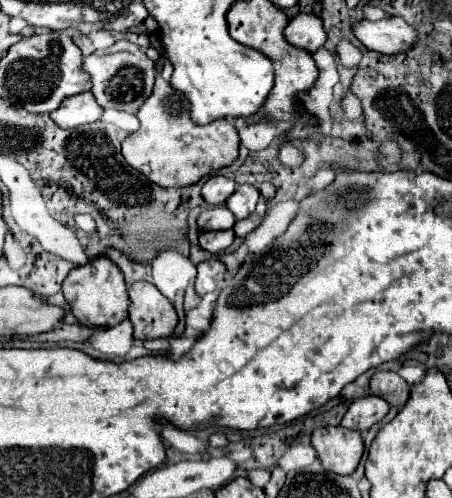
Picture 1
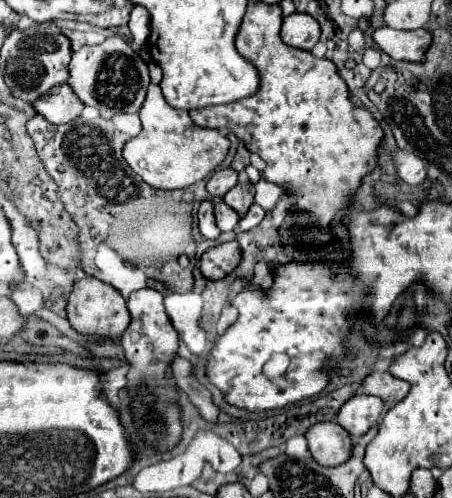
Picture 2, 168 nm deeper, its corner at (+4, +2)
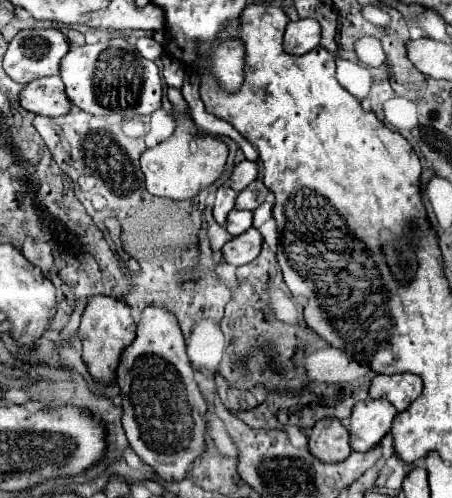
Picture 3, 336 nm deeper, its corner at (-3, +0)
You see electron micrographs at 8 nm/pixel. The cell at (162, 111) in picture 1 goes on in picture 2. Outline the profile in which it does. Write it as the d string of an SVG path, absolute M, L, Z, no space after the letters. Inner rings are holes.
M150 84L138 116L142 120L142 132L124 144L122 156L128 166L152 188L188 188L214 172L228 154L230 140L226 136L222 136L218 130L198 128L188 112L170 108L168 102L164 102L160 86L156 84Z

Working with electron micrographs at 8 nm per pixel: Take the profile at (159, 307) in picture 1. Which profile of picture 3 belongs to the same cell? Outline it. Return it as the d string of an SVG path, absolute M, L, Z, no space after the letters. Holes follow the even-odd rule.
M149 306L141 312L137 338L121 354L117 384L123 398L123 428L135 454L165 482L185 480L189 466L205 452L207 404L195 382L177 318Z

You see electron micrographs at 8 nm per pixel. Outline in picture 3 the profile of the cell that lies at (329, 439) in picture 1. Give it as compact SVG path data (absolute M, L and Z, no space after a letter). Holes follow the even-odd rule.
M323 418L311 428L309 452L321 462L341 462L349 456L349 432L337 418Z

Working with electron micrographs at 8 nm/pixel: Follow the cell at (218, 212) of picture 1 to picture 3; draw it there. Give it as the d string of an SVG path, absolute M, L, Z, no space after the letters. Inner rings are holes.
M231 210L227 216L227 232L231 236L239 236L241 232L249 230L253 224L253 212L239 212L239 210Z

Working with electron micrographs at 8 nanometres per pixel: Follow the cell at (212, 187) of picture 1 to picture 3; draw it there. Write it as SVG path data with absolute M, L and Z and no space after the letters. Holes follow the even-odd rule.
M243 160L241 164L235 166L233 174L231 174L231 188L235 192L245 190L259 174L259 162L251 162L251 160Z

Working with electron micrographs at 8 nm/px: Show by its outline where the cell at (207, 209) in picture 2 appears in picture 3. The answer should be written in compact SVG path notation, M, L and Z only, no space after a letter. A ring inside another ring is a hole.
M223 184L217 188L217 198L215 198L215 206L213 206L213 216L215 220L223 226L225 220L227 220L227 214L233 210L235 206L235 190L229 186L229 184Z

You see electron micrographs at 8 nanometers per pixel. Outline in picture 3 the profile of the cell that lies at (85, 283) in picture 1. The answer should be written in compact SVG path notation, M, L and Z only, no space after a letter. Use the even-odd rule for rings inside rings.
M93 296L83 312L81 326L79 326L79 338L83 342L81 356L83 356L83 362L87 364L91 378L99 384L109 386L111 382L115 382L119 356L135 338L135 322L129 314L131 314L131 308L125 302L111 300L109 296Z

